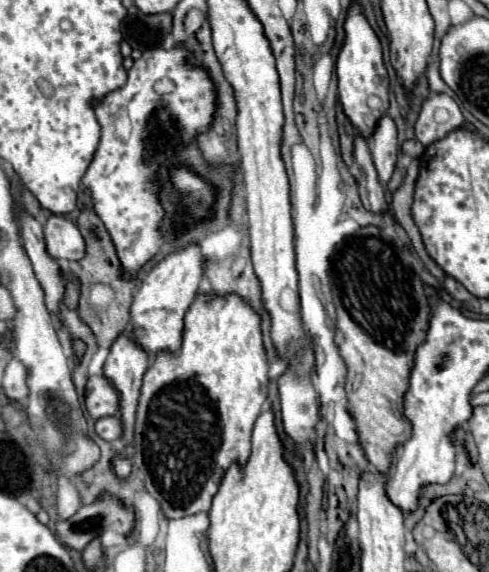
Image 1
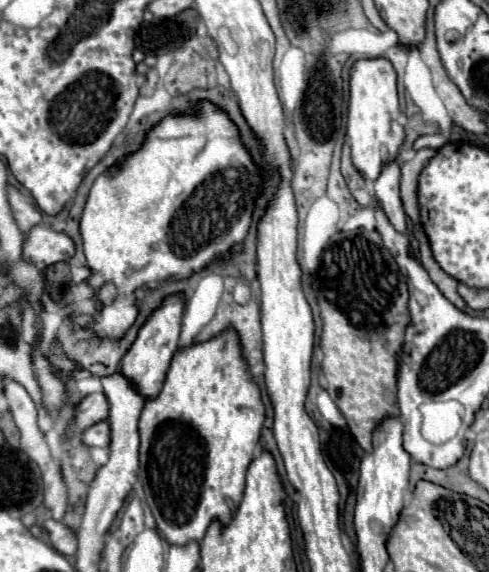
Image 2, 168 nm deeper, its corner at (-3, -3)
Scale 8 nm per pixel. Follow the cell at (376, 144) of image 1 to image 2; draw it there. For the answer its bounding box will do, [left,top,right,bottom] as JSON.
[375,163,407,233]

